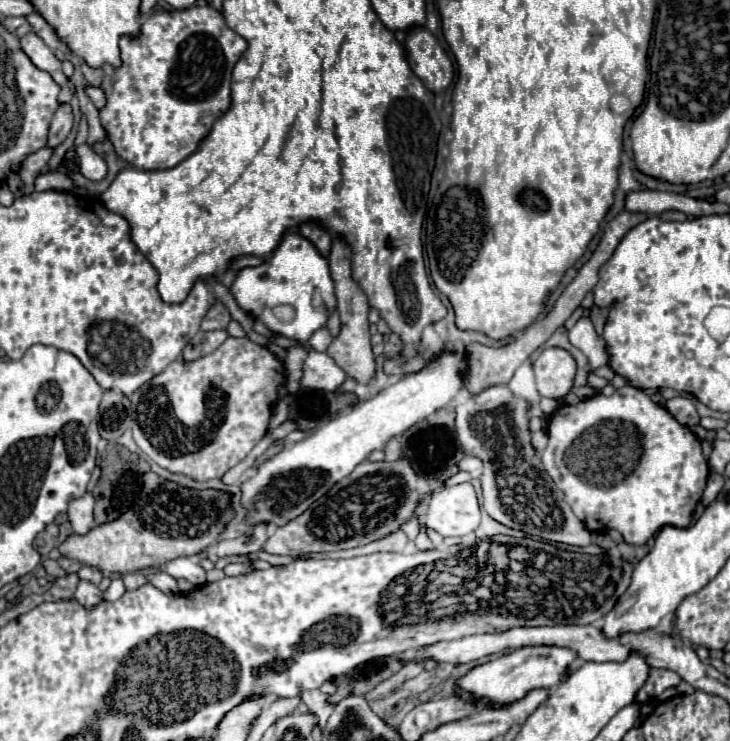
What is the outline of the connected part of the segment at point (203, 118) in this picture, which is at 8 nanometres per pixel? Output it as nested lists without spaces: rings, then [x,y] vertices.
[[[189,6],[185,10],[155,12],[141,24],[137,36],[121,36],[121,66],[113,68],[101,84],[105,106],[99,110],[101,126],[119,158],[139,170],[169,170],[191,156],[209,134],[215,120],[231,104],[231,72],[247,44],[211,6]]]

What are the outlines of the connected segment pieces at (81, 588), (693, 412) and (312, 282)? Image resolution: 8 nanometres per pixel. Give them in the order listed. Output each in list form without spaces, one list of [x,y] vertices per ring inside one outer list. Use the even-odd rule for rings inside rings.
[[[81,580],[79,586],[77,586],[77,592],[75,592],[75,600],[77,600],[83,608],[91,610],[91,608],[95,608],[95,606],[103,600],[103,592],[101,592],[97,586]]]
[[[675,396],[671,400],[665,402],[665,408],[673,414],[673,418],[679,422],[679,424],[685,424],[687,428],[695,428],[699,424],[699,414],[697,414],[697,408],[695,404],[685,398],[685,396]]]
[[[295,228],[283,234],[281,244],[277,246],[277,250],[269,260],[253,268],[239,270],[229,292],[233,294],[239,308],[249,312],[253,318],[261,320],[271,332],[277,332],[295,342],[307,342],[315,330],[327,324],[329,314],[335,310],[335,292],[333,292],[333,280],[329,276],[327,258],[313,246],[313,242],[303,238]],[[315,290],[319,290],[323,302],[321,308],[313,308],[311,304]],[[279,304],[295,306],[297,314],[293,322],[283,324],[279,318],[275,318],[273,308]]]

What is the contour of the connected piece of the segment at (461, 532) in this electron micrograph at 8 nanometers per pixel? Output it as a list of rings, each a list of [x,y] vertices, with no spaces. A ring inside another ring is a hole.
[[[465,484],[445,486],[431,496],[425,524],[441,536],[465,536],[479,526],[481,510],[475,488]]]

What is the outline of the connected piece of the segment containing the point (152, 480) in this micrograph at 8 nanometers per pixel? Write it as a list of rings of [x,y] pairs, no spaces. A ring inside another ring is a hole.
[[[155,472],[141,476],[141,490],[135,506],[119,518],[91,528],[87,534],[71,534],[57,548],[65,558],[79,560],[87,566],[99,568],[105,576],[119,572],[137,572],[143,568],[161,566],[181,556],[193,556],[217,542],[225,526],[235,518],[231,494],[223,490],[191,490]],[[155,530],[171,530],[171,536],[161,536]]]

